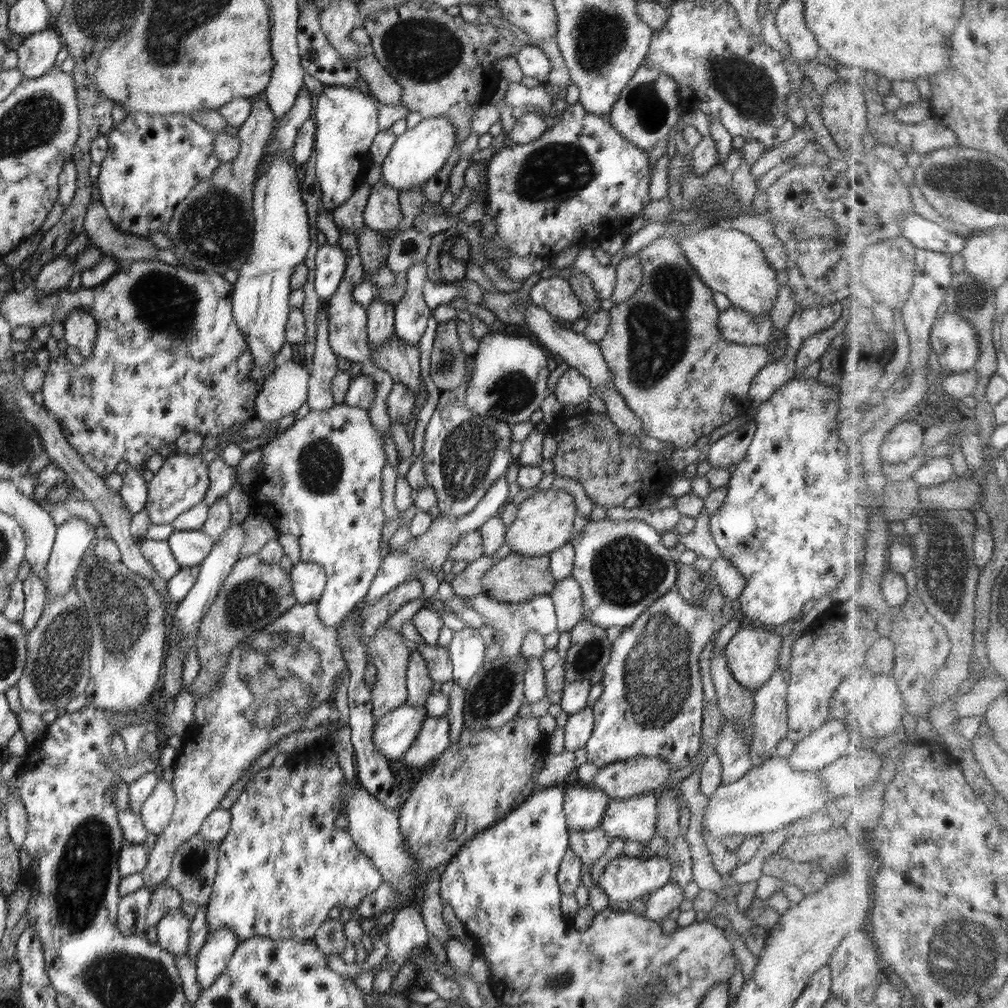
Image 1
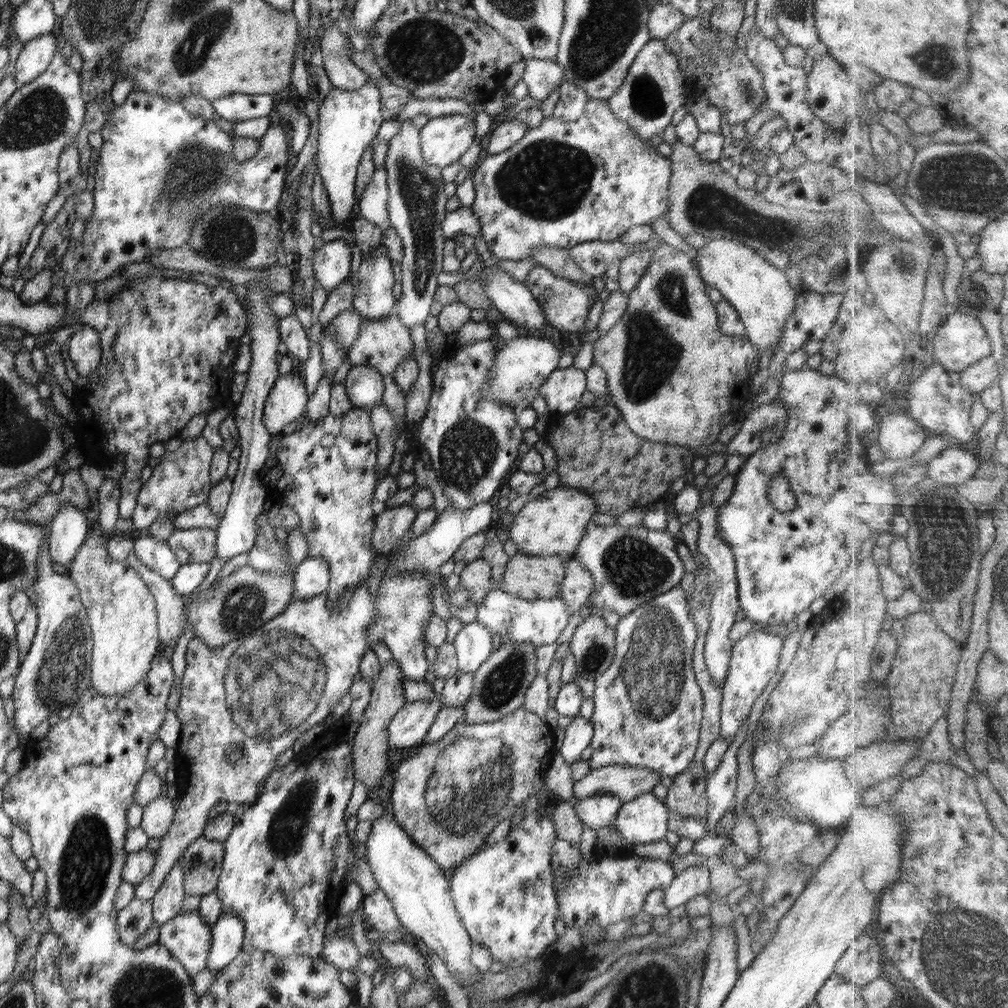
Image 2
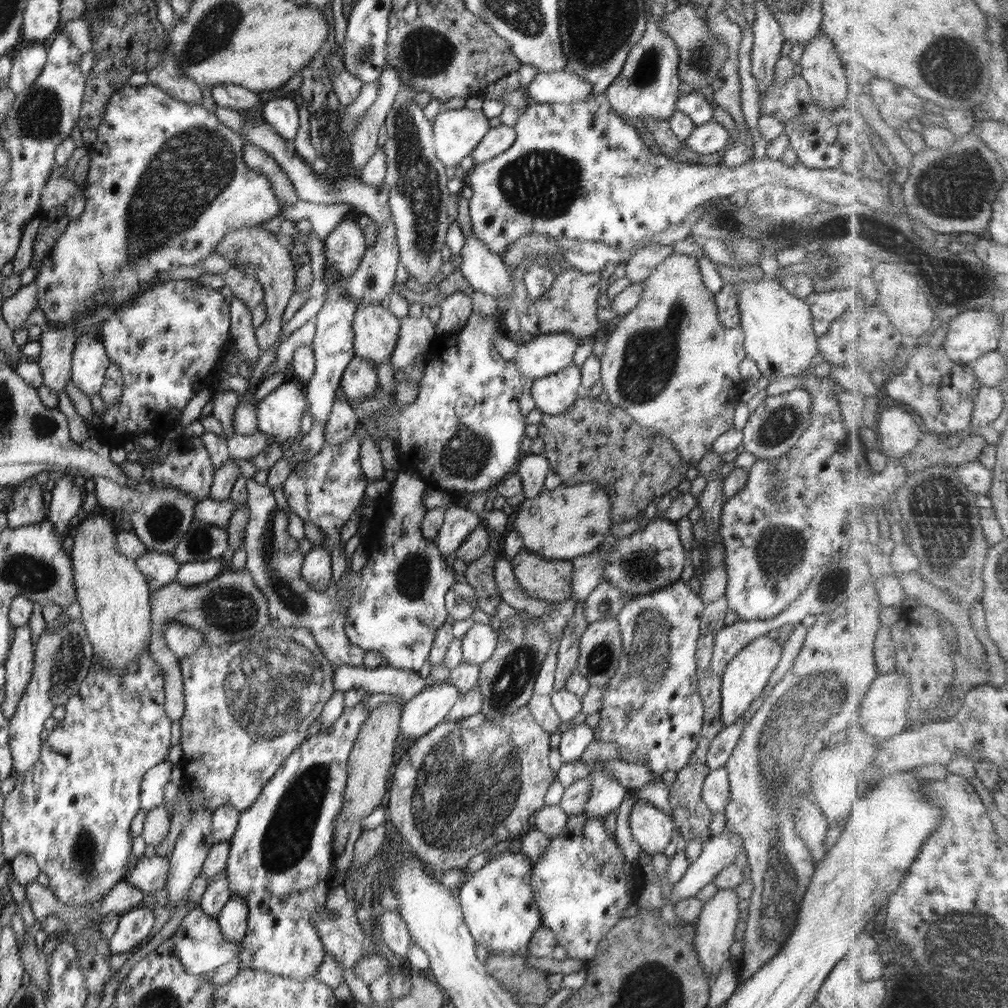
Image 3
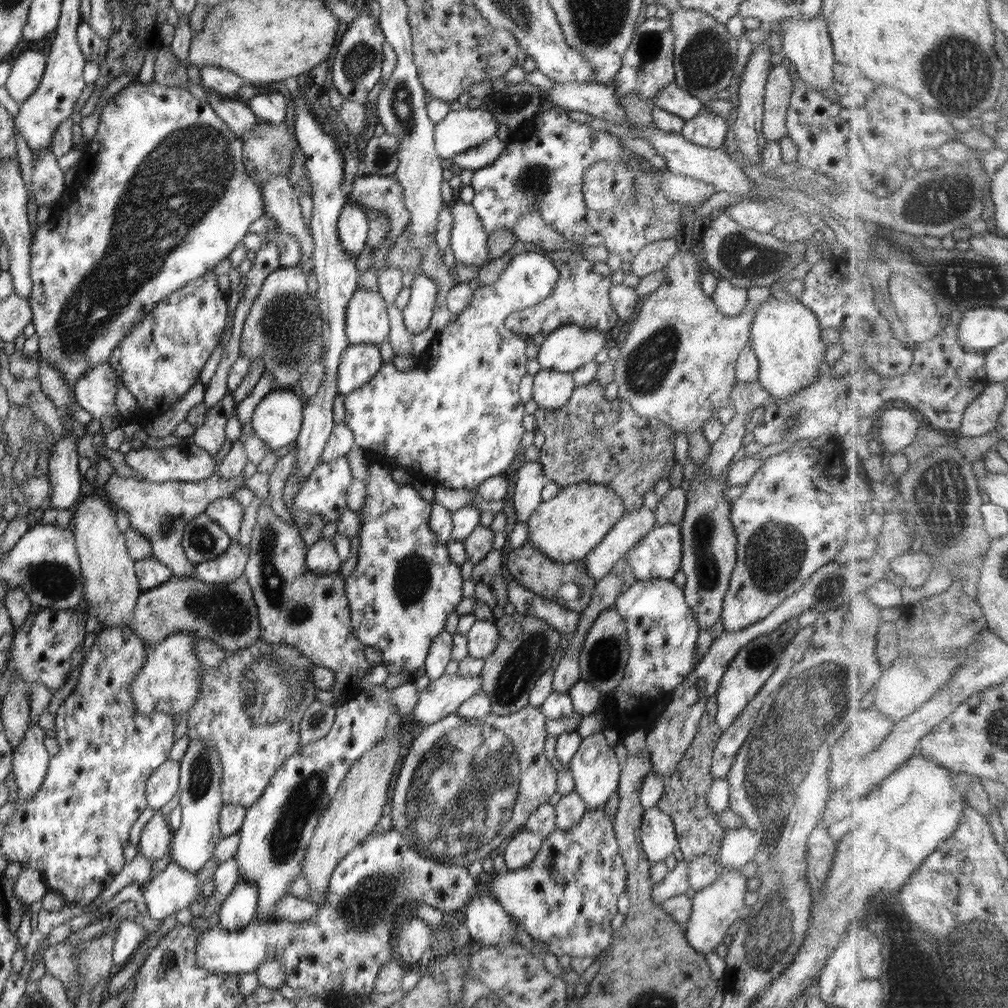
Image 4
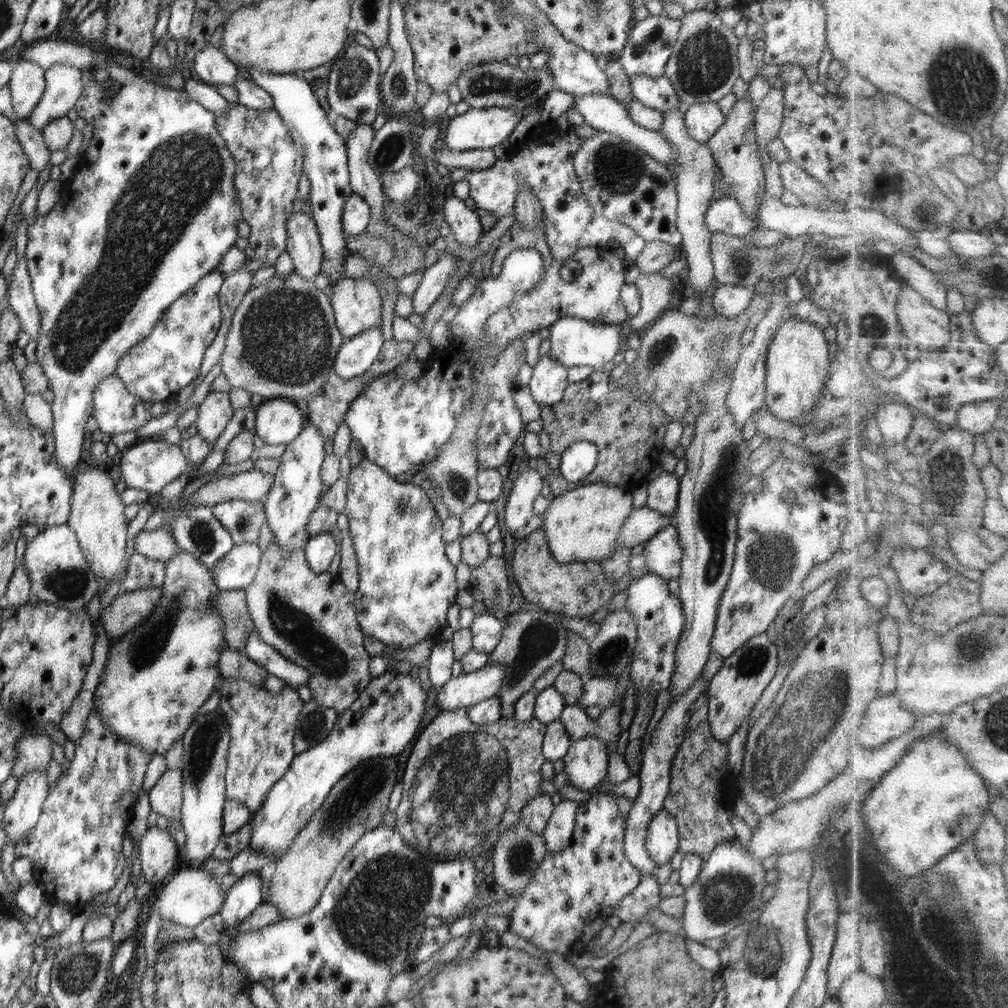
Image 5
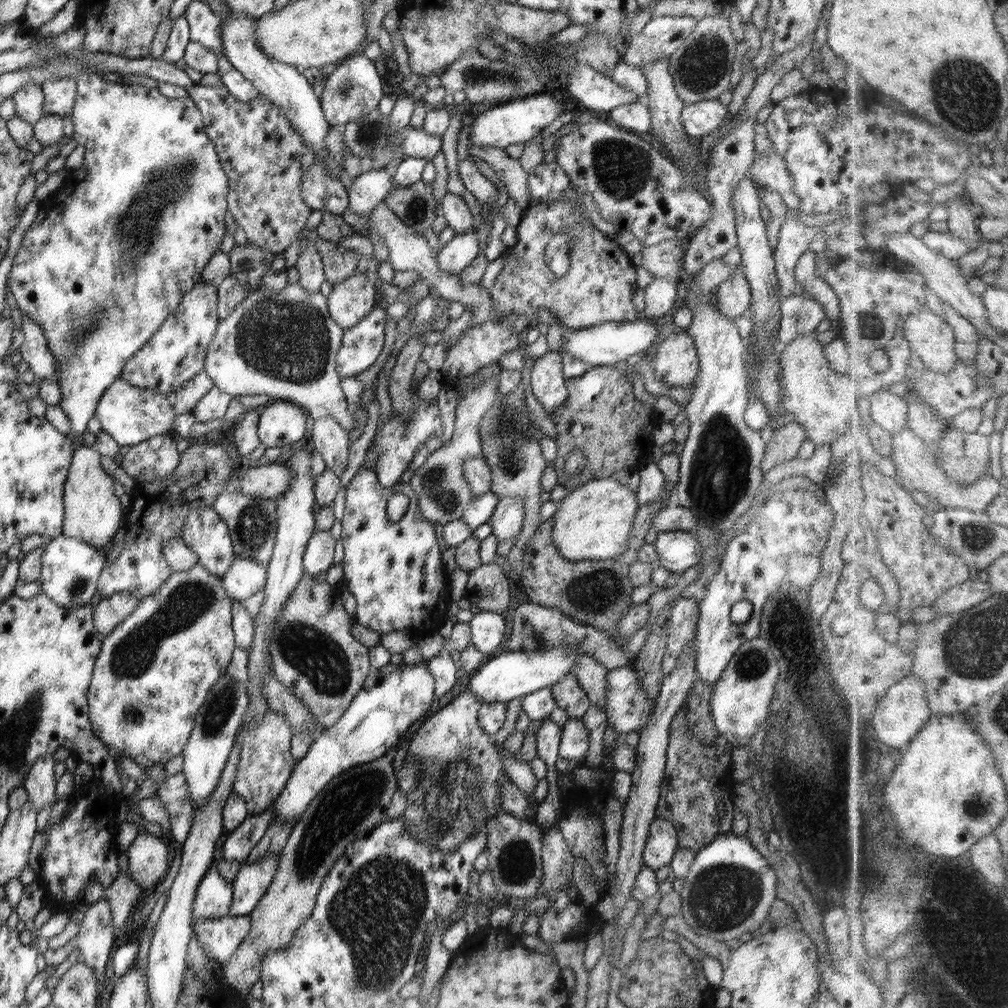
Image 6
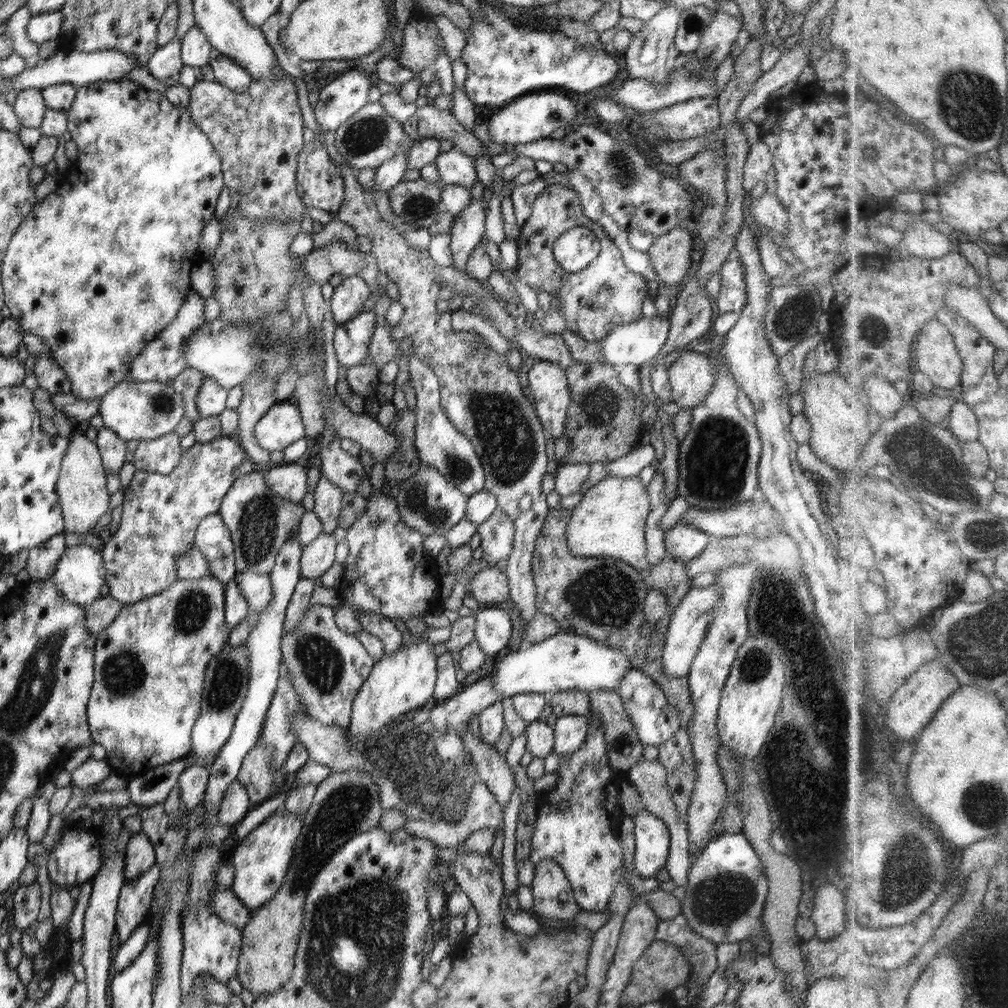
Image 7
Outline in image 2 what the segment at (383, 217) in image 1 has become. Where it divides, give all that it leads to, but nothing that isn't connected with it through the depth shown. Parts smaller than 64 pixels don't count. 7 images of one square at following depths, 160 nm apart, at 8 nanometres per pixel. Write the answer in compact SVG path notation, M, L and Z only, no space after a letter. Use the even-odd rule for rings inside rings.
M376 166L370 182L358 197L358 212L360 217L379 226L382 231L390 227L388 197L387 172L384 167Z

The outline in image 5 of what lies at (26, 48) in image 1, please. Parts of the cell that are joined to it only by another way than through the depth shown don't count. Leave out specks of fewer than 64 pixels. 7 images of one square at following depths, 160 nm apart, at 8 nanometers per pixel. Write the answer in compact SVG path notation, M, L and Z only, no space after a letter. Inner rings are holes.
M19 59L7 84L11 90L13 108L18 119L26 119L42 98L45 89L45 70L33 60Z

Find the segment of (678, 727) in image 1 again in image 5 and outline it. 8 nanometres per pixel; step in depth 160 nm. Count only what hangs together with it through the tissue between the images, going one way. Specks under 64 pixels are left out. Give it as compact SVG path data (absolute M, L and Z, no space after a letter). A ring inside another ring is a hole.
M650 572L631 581L624 593L627 599L623 608L630 611L637 622L637 643L630 673L634 690L652 691L656 694L666 691L674 674L674 657L679 636L685 627L682 604L669 592L666 580Z

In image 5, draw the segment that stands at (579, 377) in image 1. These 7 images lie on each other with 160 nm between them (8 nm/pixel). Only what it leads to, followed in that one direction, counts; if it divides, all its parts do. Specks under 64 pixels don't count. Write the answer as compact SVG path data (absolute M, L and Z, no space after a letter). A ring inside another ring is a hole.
M548 354L539 357L527 387L534 400L545 406L560 402L568 383L567 366Z

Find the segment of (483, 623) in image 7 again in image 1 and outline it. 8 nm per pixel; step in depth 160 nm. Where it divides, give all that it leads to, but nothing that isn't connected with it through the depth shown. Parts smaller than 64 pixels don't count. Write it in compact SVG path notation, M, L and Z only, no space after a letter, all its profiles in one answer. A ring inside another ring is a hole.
M478 629L457 630L447 646L453 664L453 681L465 687L485 663L487 644Z

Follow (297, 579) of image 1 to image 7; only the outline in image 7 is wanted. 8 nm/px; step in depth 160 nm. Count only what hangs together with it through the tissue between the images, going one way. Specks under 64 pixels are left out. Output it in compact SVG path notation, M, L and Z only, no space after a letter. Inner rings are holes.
M323 533L302 549L300 566L303 579L318 580L334 563L336 537Z

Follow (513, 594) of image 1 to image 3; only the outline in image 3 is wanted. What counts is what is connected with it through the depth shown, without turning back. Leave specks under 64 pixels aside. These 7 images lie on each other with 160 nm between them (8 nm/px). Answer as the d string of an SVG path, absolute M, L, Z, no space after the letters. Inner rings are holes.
M524 548L516 556L509 558L509 561L518 584L530 598L553 604L572 600L571 561L548 560Z

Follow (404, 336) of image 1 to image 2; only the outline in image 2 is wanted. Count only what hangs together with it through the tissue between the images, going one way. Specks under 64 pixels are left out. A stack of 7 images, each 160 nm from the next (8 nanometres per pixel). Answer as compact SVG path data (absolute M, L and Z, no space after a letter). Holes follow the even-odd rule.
M401 117L398 122L400 122L398 132L388 141L388 152L386 152L383 167L387 172L387 187L389 188L387 209L390 226L396 230L396 234L402 239L402 252L404 252L402 264L397 266L398 285L402 298L396 304L393 314L410 329L415 324L424 325L426 318L430 316L434 292L439 286L437 278L438 274L443 271L443 251L447 239L442 230L442 221L447 213L446 201L449 196L445 192L446 182L442 179L441 169L429 165L423 157L420 129L414 125L412 119Z

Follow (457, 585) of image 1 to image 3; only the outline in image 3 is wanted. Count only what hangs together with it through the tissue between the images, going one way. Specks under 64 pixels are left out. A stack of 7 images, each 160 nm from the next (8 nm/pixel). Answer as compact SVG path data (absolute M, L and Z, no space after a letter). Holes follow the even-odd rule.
M486 552L480 558L468 563L464 576L470 584L478 600L478 608L491 617L497 614L497 606L502 602L496 582L494 581L494 565L496 552Z

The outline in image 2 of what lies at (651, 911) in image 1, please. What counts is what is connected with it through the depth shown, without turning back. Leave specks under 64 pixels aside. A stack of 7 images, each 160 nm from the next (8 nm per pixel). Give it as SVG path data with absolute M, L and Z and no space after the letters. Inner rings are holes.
M698 863L675 874L670 886L660 894L664 897L666 908L671 910L686 904L694 896L705 894L710 890L710 871L704 863Z

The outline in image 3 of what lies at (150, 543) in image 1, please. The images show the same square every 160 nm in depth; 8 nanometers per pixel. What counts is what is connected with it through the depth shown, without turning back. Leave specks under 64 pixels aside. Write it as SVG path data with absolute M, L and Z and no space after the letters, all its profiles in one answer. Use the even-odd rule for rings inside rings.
M149 550L135 560L140 572L146 577L150 591L156 591L177 580L180 563L172 554Z

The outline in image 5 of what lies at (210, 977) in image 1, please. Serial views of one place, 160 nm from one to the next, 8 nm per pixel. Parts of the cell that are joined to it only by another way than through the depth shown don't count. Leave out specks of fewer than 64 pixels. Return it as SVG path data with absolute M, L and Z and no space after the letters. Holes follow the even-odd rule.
M257 873L242 875L228 890L220 909L224 927L238 926L262 903L262 879Z

